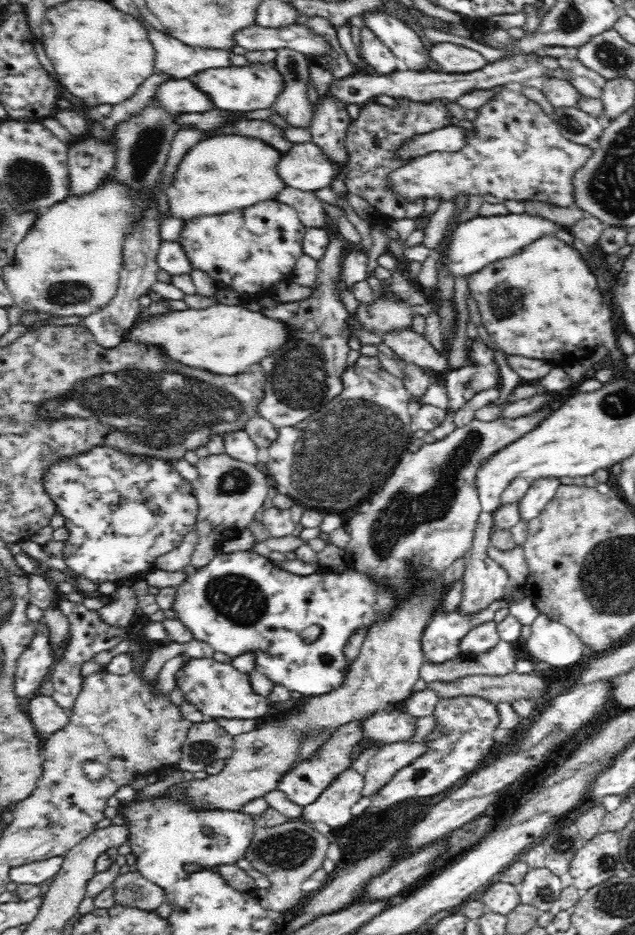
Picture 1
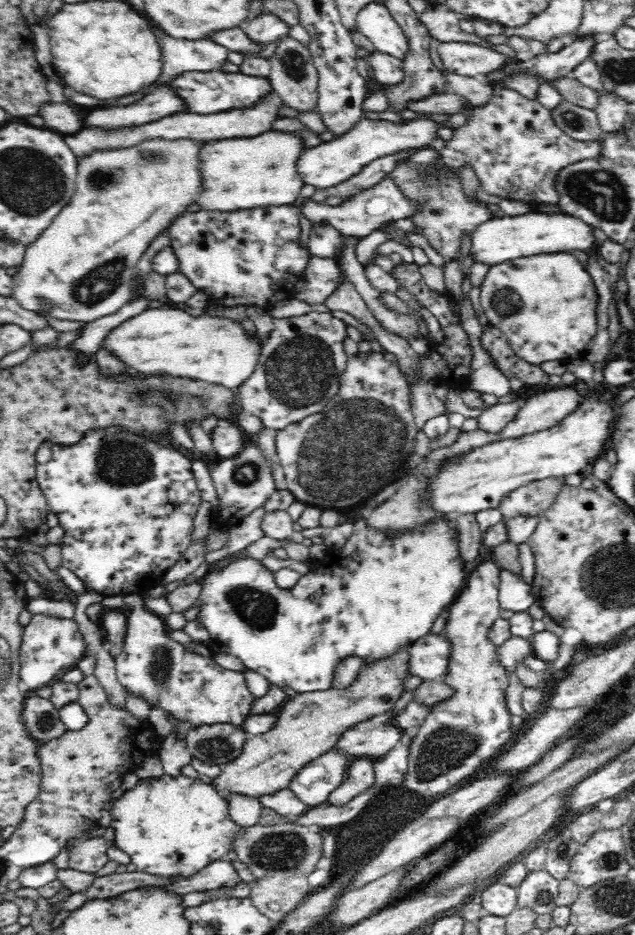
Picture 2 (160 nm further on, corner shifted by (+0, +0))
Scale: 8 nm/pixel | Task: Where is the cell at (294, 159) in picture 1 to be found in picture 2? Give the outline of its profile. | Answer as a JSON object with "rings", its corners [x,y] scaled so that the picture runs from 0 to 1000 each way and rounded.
{"rings":[[[704,122],[702,132],[685,130],[676,125],[646,127],[633,130],[617,130],[605,127],[580,127],[572,124],[557,133],[551,141],[542,145],[529,147],[520,152],[501,153],[498,156],[485,157],[469,166],[465,171],[465,184],[477,197],[488,197],[494,201],[523,201],[550,193],[564,186],[573,176],[586,173],[591,169],[598,169],[624,161],[639,160],[649,157],[674,156],[691,147],[690,140],[706,136],[718,138],[734,130],[731,122]]]}

